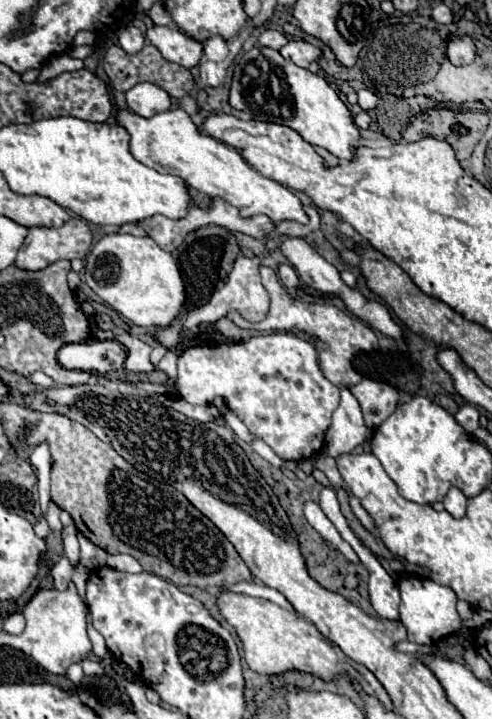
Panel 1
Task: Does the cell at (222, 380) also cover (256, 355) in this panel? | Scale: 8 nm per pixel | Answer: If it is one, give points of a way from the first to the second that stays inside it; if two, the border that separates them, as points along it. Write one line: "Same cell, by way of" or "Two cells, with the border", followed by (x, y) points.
Same cell, by way of (239, 368)

